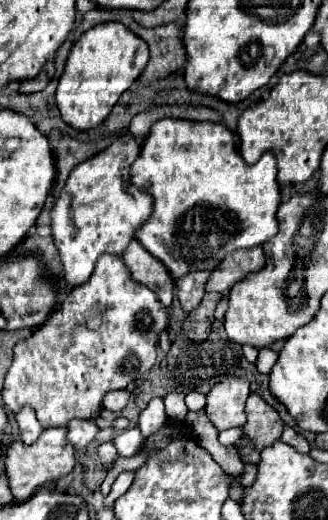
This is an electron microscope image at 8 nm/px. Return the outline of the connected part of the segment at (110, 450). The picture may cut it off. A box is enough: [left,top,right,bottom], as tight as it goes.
[98,442,118,468]

